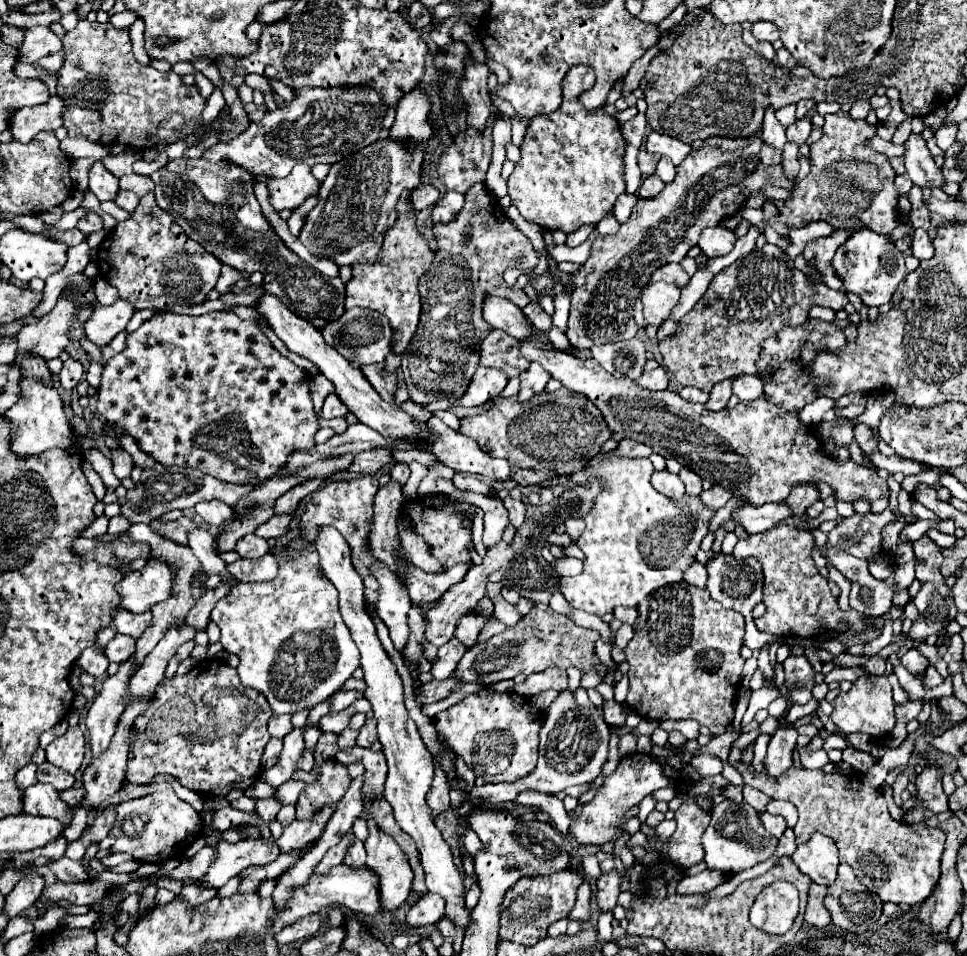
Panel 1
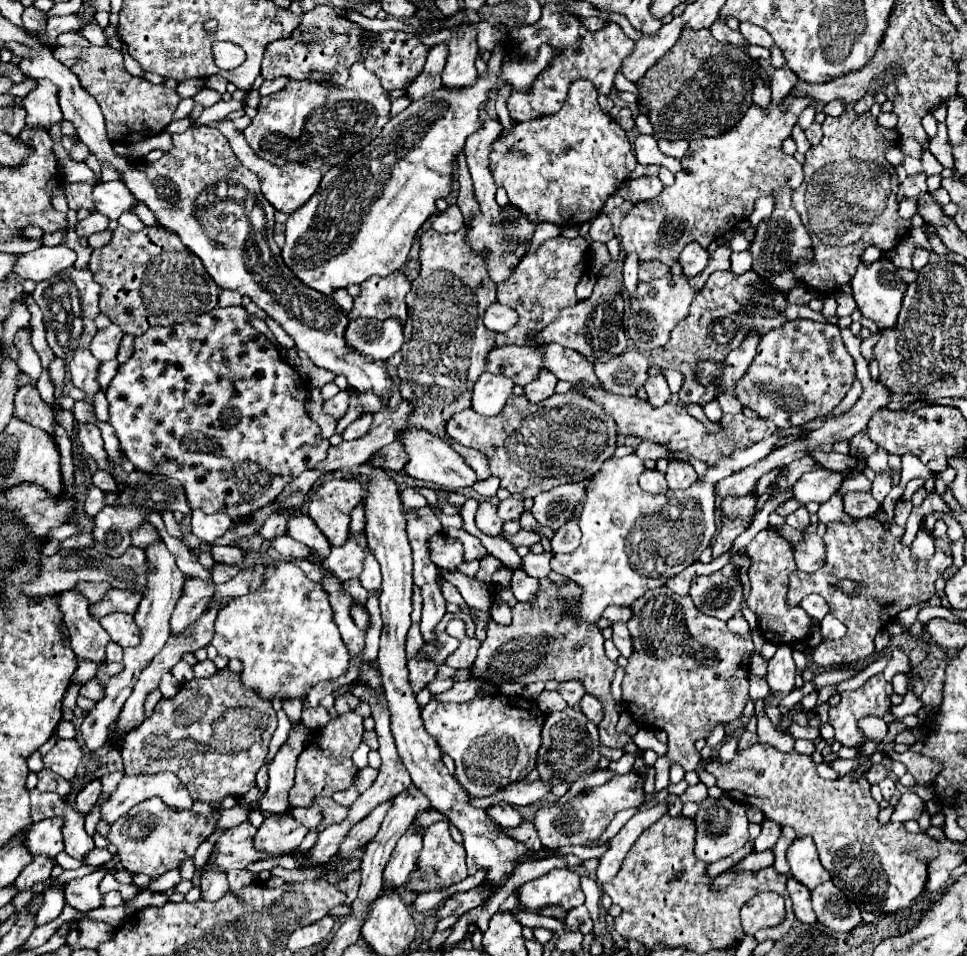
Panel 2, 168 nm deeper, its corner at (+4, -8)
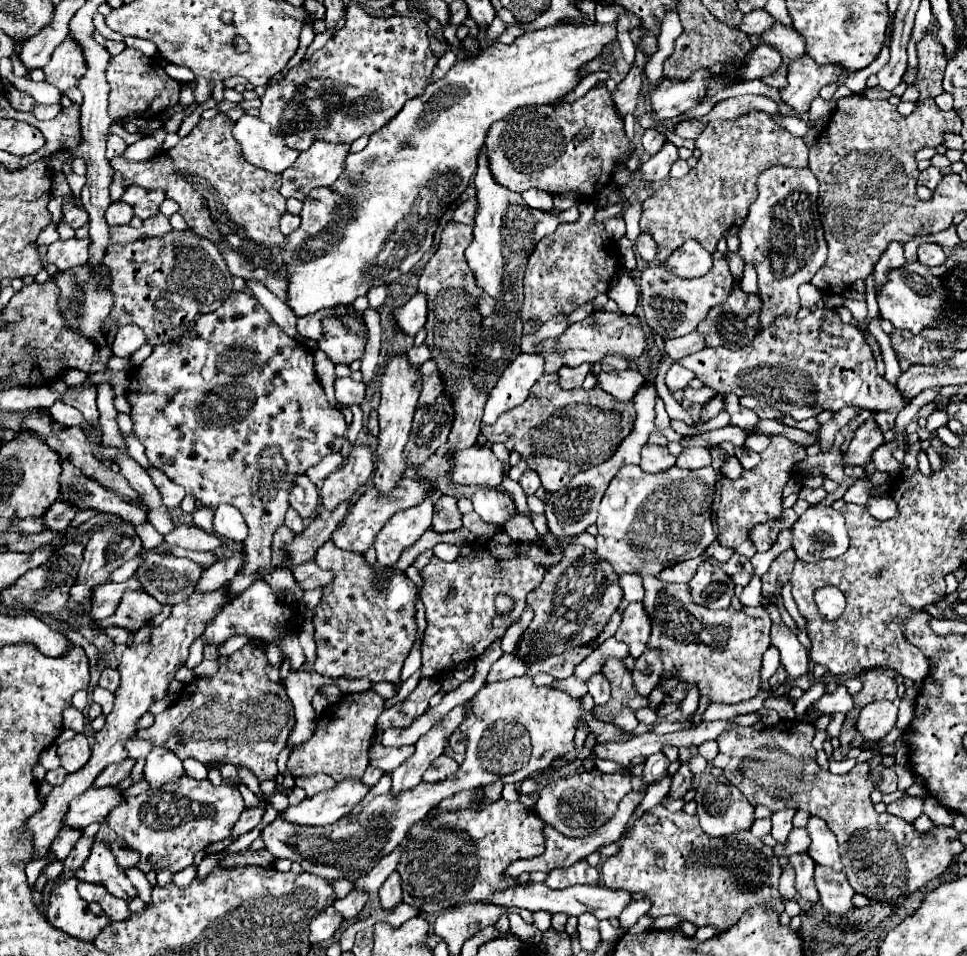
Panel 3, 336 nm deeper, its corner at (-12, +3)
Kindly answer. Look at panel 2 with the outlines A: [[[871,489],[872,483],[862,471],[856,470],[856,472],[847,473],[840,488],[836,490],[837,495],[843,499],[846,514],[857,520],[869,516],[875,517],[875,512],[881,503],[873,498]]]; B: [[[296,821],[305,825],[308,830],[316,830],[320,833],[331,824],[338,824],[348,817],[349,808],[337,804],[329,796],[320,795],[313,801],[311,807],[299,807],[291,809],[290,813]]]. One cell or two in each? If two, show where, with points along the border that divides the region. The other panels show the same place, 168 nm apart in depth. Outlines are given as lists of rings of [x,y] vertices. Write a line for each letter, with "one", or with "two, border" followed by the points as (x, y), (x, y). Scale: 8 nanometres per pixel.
A: two, border (870, 492), (849, 491), (842, 498)
B: two, border (312, 806), (318, 808), (322, 818), (317, 829)

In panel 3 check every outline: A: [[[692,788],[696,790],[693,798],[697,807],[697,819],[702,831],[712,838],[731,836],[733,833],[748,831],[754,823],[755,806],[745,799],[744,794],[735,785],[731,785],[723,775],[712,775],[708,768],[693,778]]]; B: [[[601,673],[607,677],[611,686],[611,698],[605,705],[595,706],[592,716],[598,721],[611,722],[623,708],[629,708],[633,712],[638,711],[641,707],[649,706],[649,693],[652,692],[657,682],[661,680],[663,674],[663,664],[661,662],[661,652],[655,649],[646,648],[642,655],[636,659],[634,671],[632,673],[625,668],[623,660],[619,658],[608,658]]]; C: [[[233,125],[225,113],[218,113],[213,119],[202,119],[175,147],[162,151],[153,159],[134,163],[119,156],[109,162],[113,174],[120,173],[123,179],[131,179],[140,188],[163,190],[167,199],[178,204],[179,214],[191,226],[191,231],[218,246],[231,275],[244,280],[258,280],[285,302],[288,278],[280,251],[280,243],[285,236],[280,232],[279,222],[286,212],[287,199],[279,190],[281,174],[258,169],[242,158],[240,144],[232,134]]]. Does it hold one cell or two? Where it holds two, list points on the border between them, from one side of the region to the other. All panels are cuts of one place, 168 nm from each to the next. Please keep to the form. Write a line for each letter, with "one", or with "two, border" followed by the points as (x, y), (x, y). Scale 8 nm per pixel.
A: one
B: two, border (631, 673), (633, 687), (640, 694), (648, 696)
C: one

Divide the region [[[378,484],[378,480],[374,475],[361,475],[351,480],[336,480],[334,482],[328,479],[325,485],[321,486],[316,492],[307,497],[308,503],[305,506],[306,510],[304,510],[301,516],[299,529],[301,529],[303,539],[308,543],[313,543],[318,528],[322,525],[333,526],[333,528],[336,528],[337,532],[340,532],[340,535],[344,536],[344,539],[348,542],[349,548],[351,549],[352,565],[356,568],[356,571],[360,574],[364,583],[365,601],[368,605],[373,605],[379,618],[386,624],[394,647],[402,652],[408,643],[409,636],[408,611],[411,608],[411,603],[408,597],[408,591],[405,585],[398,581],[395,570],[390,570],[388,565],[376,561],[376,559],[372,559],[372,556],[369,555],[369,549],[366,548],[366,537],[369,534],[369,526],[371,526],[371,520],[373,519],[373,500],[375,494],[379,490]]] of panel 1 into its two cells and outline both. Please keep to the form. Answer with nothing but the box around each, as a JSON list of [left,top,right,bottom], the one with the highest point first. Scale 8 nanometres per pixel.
[[299,475,379,605],[368,561,411,652]]

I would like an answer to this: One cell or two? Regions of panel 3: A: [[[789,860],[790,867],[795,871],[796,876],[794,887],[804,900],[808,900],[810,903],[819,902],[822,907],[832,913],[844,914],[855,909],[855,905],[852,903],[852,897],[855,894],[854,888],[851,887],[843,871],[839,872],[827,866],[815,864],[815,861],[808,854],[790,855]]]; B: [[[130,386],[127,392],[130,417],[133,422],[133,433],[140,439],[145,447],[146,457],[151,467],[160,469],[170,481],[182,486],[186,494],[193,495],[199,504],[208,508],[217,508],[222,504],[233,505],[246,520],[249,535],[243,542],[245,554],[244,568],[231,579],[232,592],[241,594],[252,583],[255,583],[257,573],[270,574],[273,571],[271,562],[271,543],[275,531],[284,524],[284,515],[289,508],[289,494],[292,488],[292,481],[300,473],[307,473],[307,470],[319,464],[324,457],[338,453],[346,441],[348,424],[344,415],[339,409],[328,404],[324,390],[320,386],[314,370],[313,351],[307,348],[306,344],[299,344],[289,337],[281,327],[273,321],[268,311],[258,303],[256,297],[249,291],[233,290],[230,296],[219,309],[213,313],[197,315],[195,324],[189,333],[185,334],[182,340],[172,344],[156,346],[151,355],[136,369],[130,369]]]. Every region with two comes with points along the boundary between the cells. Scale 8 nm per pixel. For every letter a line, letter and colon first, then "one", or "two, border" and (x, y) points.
A: two, border (815, 864), (814, 883), (819, 901)
B: one

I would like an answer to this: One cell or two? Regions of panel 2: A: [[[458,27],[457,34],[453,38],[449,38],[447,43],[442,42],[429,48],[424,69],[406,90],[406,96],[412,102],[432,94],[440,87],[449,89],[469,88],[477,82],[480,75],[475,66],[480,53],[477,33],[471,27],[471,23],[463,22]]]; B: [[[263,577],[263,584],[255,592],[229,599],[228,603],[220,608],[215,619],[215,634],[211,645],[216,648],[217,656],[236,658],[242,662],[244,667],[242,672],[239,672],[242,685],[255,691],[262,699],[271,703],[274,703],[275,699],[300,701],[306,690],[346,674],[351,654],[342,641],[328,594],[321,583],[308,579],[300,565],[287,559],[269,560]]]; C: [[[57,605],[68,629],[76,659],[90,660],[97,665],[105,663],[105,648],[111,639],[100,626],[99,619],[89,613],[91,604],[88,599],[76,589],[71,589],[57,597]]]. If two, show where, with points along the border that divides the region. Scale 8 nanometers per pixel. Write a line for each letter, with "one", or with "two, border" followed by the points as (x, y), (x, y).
A: two, border (447, 43), (445, 63), (440, 74), (442, 86)
B: one
C: one

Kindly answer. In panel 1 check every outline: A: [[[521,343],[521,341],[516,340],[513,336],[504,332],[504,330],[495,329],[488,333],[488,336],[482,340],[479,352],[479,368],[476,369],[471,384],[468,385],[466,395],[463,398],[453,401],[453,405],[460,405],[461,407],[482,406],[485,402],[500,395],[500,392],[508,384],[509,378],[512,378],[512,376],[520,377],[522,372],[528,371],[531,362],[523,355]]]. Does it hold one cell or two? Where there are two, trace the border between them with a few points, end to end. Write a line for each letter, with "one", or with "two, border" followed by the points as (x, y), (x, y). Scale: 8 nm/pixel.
A: two, border (479, 366), (496, 367), (509, 377)

